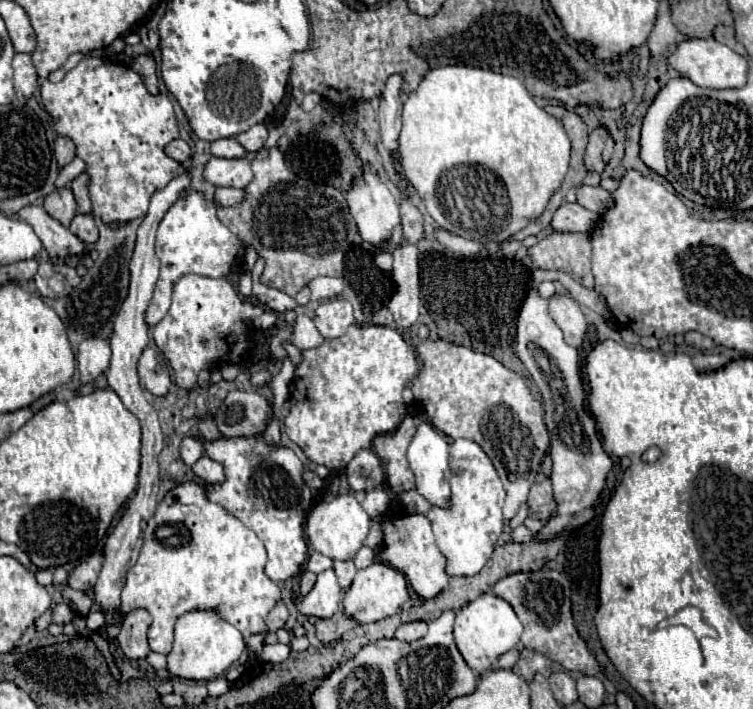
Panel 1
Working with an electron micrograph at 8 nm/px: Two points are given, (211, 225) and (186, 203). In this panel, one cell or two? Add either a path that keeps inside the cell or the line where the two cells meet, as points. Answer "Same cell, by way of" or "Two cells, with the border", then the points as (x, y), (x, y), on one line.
Same cell, by way of (199, 212)

